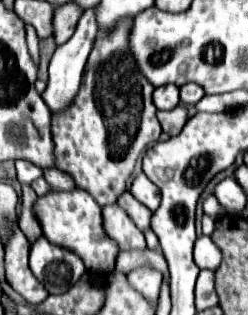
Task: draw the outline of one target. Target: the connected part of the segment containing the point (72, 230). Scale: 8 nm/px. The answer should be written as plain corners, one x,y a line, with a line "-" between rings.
78,188
70,192
48,192
46,196
36,198
32,210
42,228
44,238
54,242
56,246
66,246
66,250
76,250
88,270
96,274
108,274
114,270
118,246
106,236
102,228
102,208
88,192

